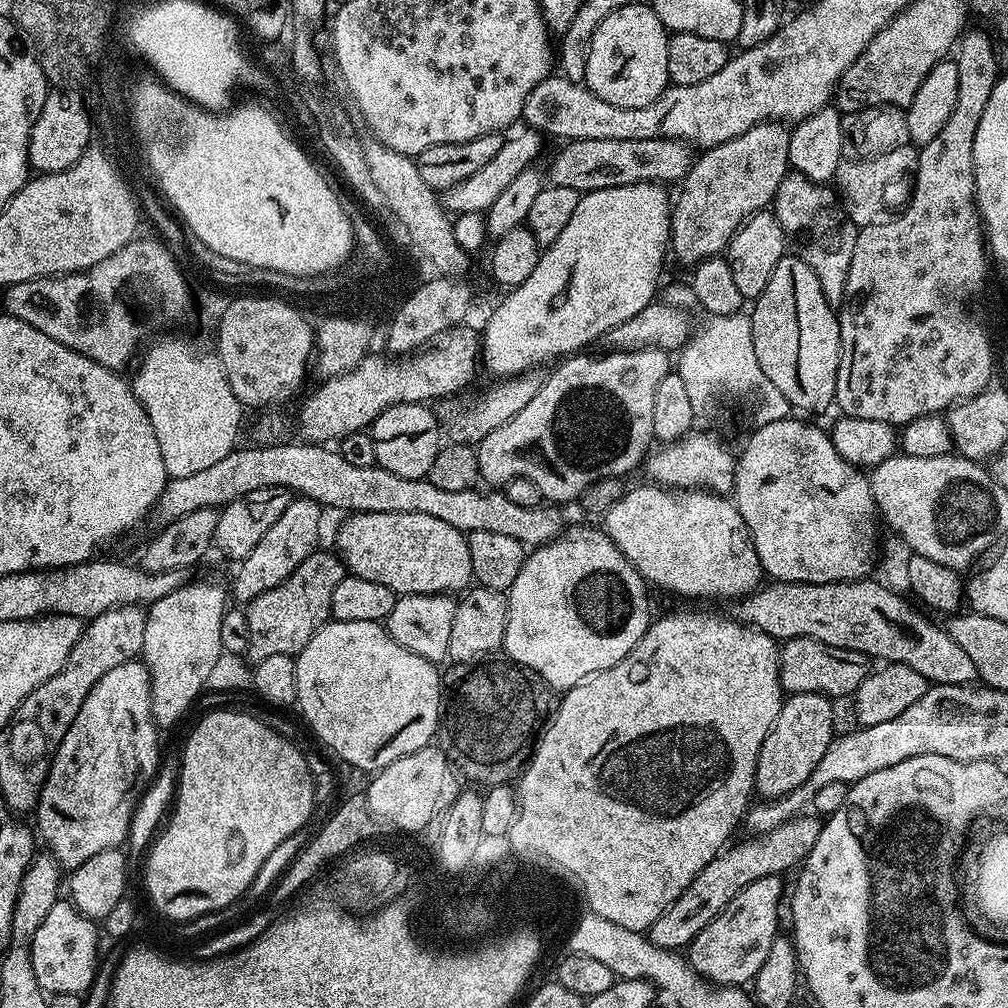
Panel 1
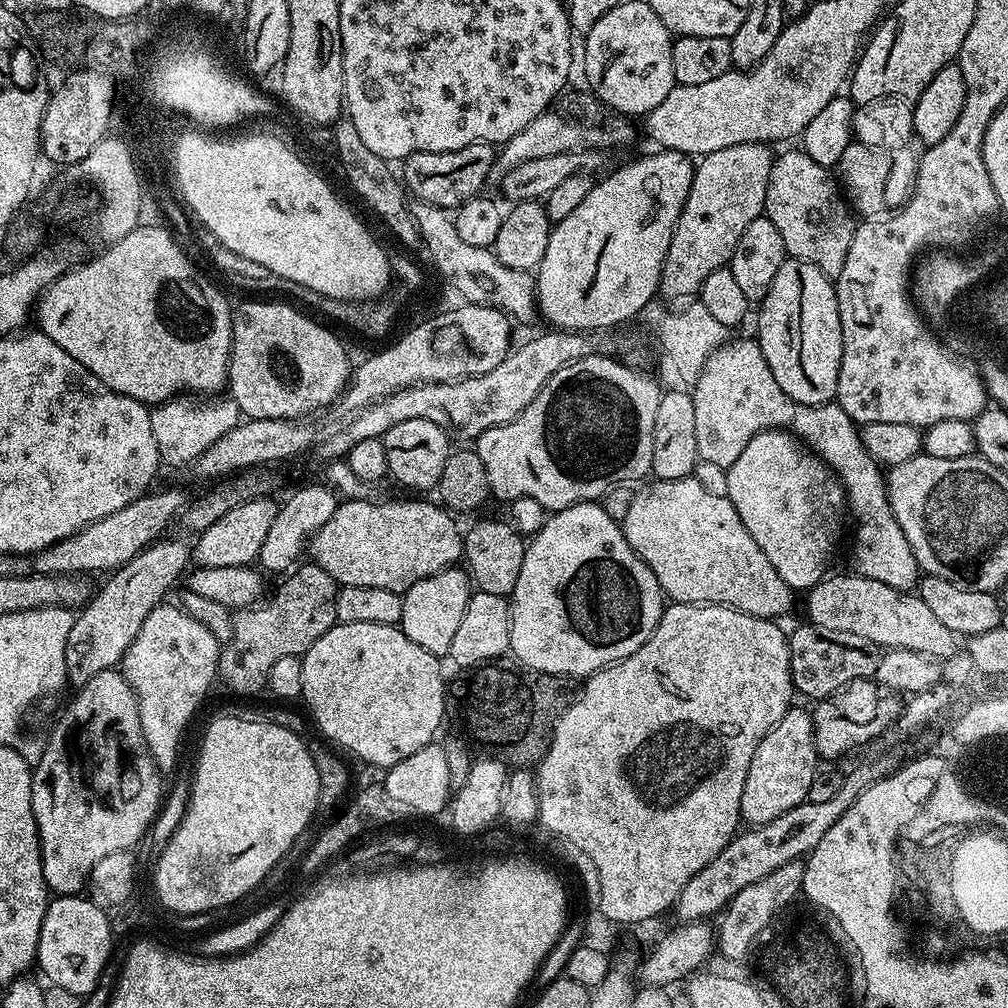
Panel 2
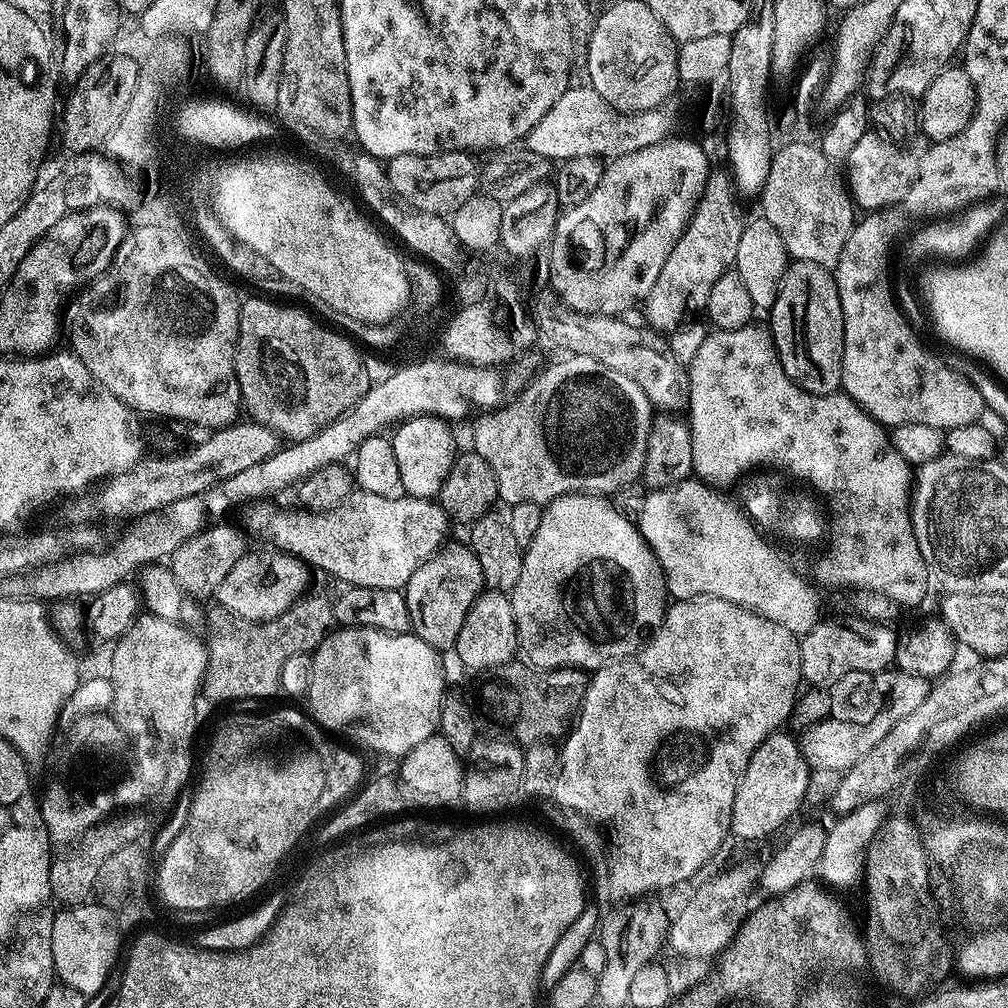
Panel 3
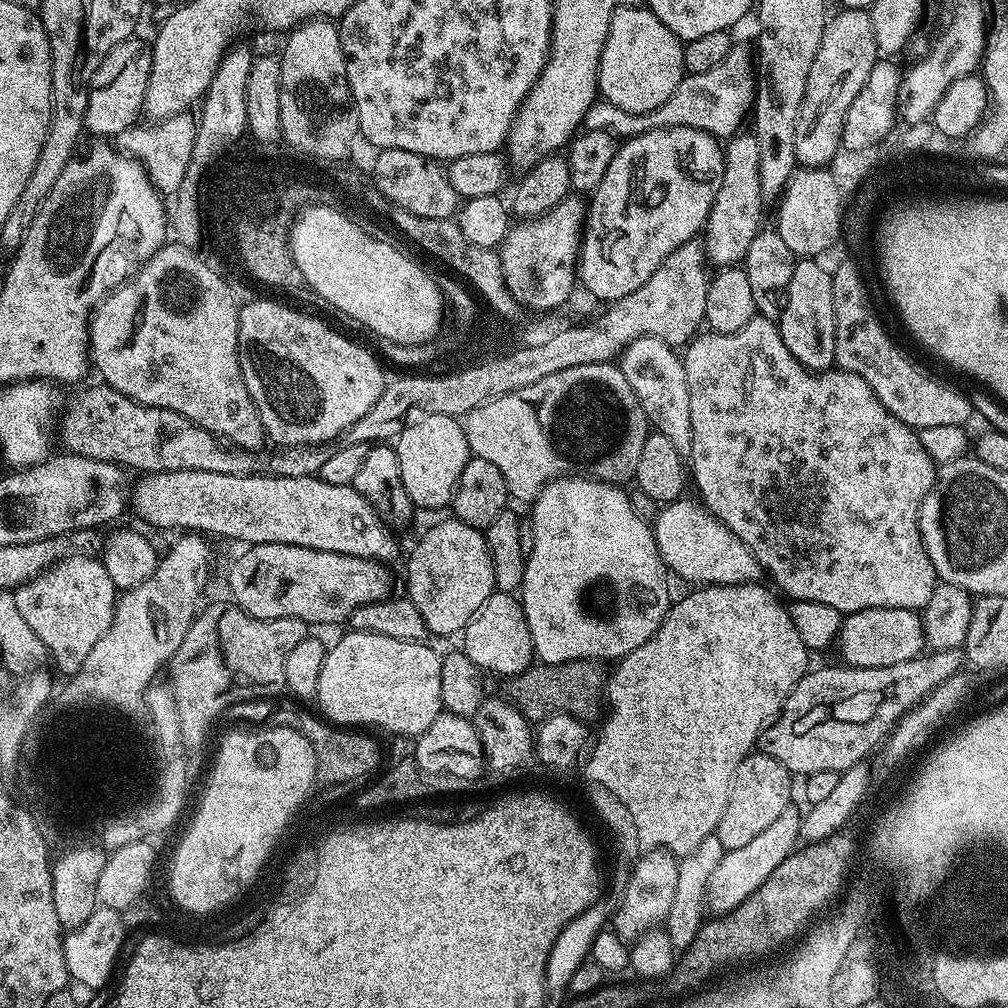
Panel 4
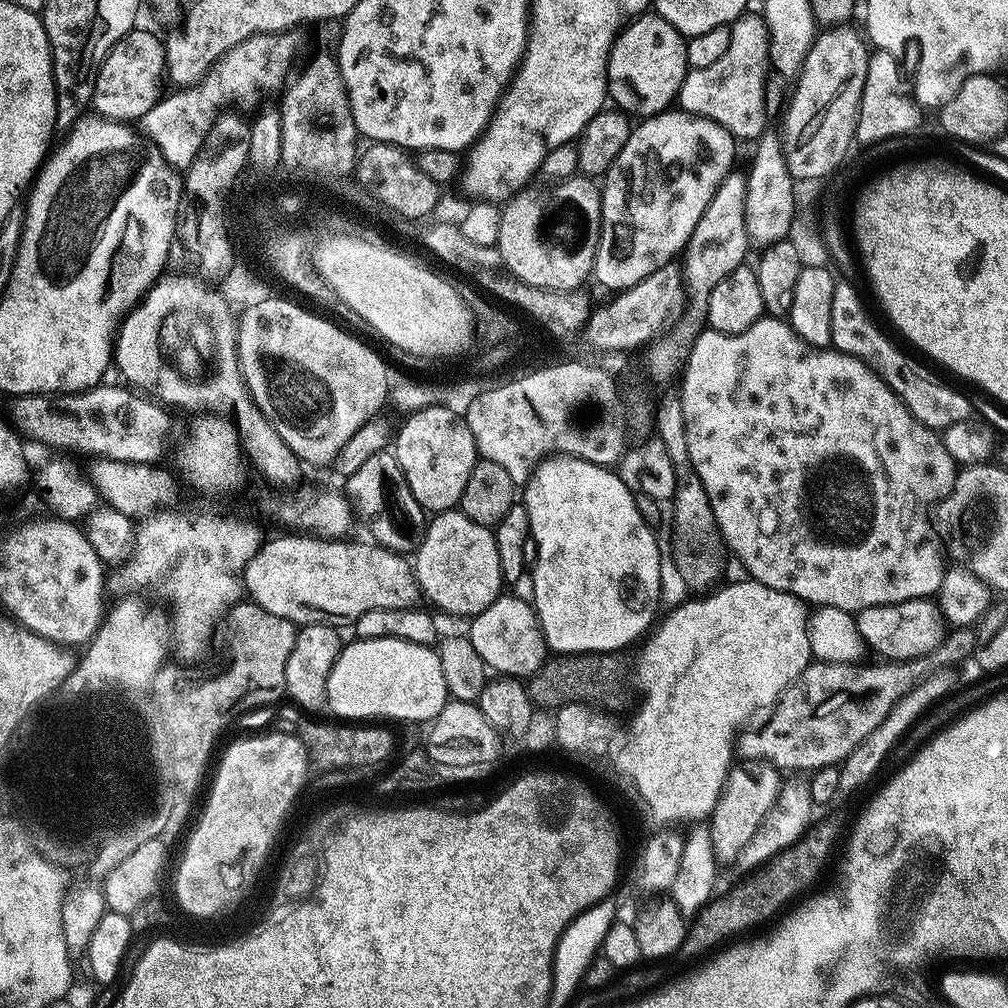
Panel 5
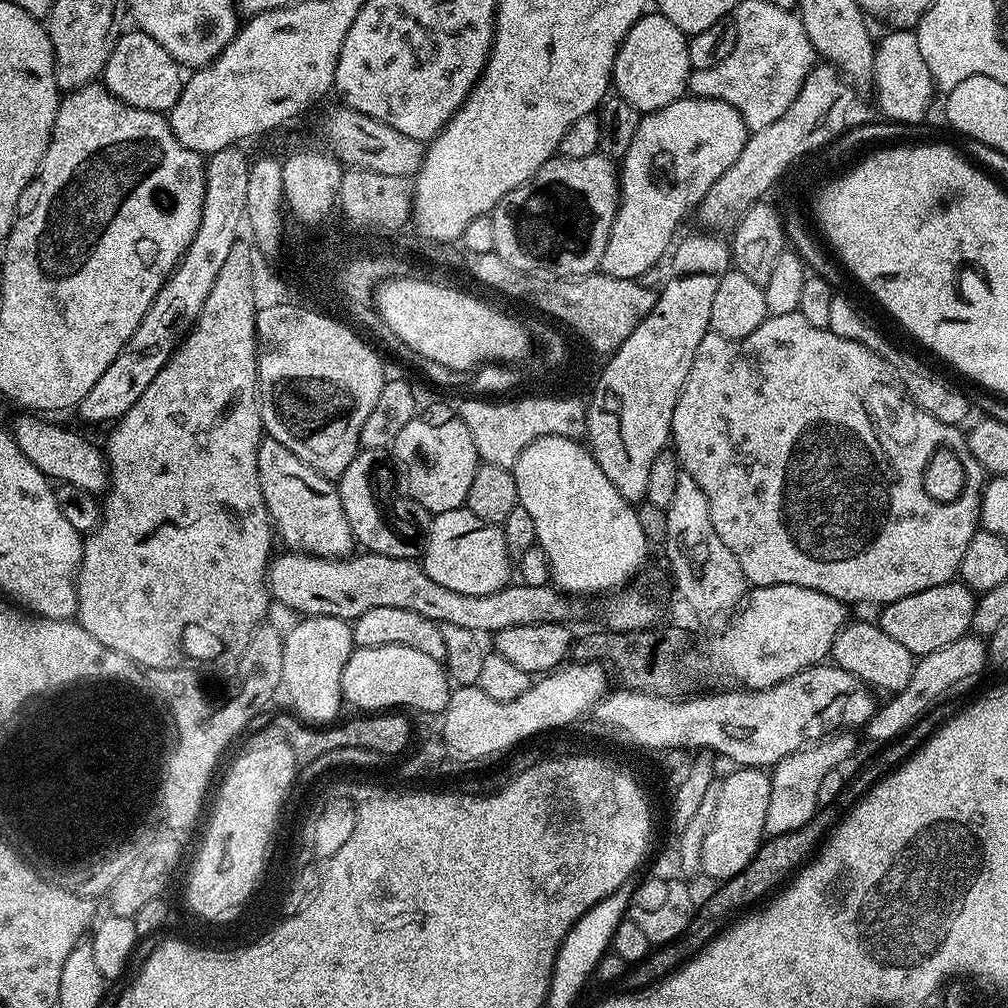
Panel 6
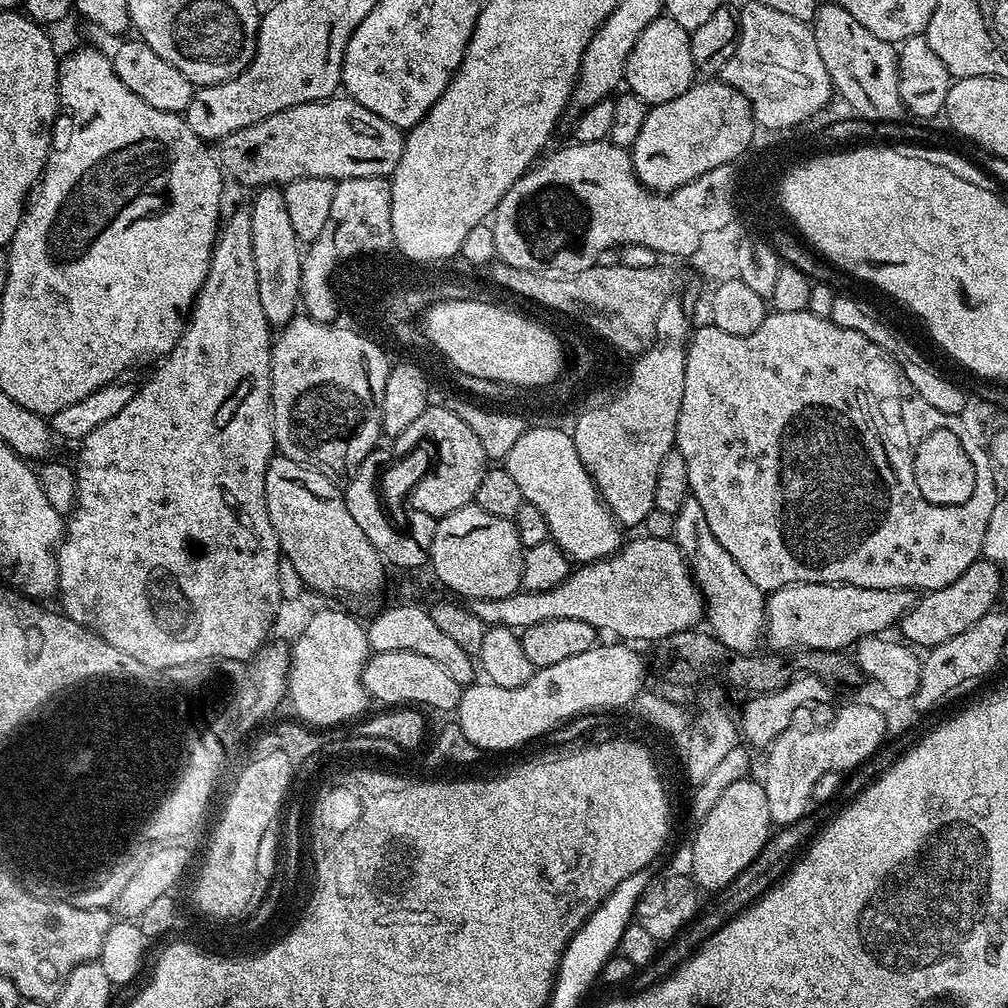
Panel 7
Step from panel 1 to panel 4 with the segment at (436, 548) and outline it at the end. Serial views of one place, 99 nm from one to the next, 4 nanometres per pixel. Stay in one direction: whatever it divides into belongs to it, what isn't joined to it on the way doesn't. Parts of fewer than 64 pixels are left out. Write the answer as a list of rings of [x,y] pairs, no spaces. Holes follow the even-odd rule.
[[[180,469],[169,472],[154,472],[144,474],[139,477],[141,480],[131,485],[130,488],[130,508],[136,511],[136,516],[140,520],[145,520],[148,524],[153,524],[156,528],[180,528],[176,530],[187,530],[188,532],[198,532],[207,534],[209,537],[225,536],[228,540],[241,540],[241,545],[251,546],[254,544],[289,544],[290,546],[306,546],[310,550],[330,550],[336,554],[354,554],[358,558],[370,558],[381,562],[392,562],[396,556],[396,536],[391,527],[379,514],[366,502],[362,494],[351,484],[331,484],[320,479],[319,475],[308,477],[284,477],[271,474],[261,474],[248,477],[236,477],[234,474],[207,473],[206,470]]]

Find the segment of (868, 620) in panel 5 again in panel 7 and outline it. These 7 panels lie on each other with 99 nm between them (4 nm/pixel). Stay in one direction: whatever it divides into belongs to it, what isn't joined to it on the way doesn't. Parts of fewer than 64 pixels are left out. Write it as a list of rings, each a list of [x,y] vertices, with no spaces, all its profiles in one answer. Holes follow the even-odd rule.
[[[987,558],[975,560],[961,576],[950,582],[950,586],[925,591],[917,599],[914,607],[900,620],[899,635],[909,645],[927,650],[937,648],[942,642],[954,638],[954,634],[962,634],[966,626],[974,626],[978,618],[982,618],[997,607],[1002,587],[1000,575],[1002,575],[1000,565],[992,563]]]

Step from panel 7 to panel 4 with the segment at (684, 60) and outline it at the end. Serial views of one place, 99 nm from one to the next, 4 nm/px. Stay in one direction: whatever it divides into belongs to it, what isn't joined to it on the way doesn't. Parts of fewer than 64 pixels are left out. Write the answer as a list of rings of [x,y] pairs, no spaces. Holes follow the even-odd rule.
[[[651,8],[616,9],[604,43],[598,73],[598,92],[607,103],[634,114],[647,114],[670,94],[685,78],[684,44],[655,16]]]

